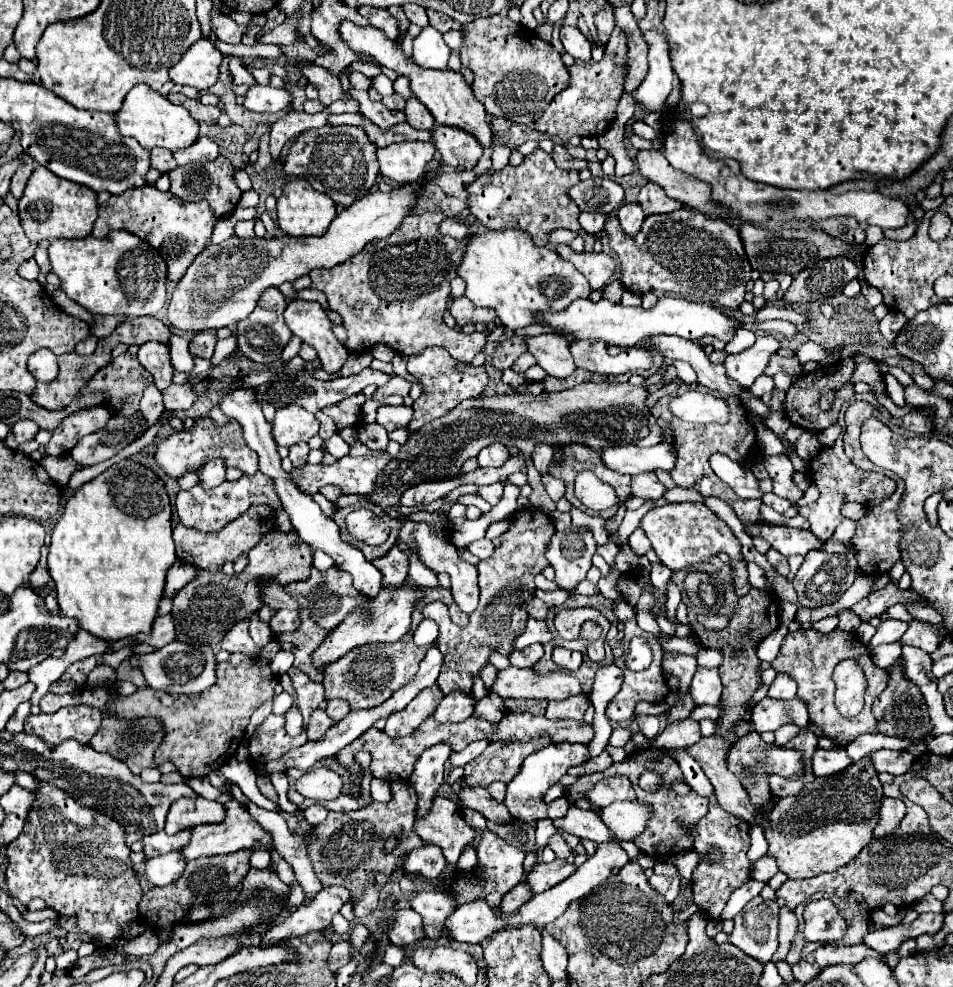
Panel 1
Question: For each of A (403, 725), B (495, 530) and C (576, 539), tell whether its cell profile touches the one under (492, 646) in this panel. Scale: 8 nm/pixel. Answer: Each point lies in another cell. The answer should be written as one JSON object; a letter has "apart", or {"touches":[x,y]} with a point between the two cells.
{"A":{"touches":[440,690]},"B":{"touches":[507,530]},"C":{"touches":[547,548]}}

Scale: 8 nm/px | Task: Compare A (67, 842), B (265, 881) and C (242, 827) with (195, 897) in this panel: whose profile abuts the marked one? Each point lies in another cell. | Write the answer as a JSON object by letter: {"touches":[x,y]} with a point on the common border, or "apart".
{"A":{"touches":[138,905]},"B":{"touches":[243,878]},"C":{"touches":[220,854]}}

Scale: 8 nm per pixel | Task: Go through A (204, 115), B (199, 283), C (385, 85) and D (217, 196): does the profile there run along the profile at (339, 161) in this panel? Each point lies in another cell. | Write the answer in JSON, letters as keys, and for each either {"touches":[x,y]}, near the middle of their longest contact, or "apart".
{"A":"apart","B":{"touches":[355,200]},"C":"apart","D":"apart"}

